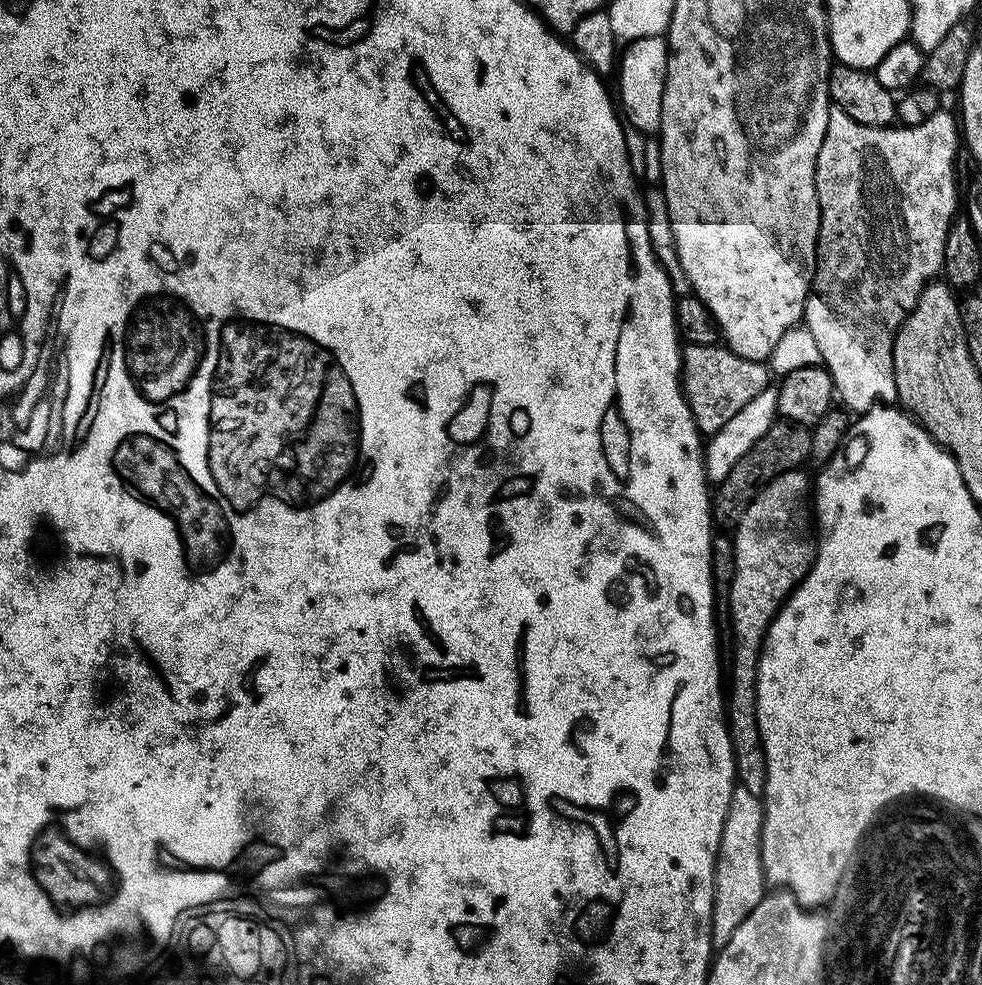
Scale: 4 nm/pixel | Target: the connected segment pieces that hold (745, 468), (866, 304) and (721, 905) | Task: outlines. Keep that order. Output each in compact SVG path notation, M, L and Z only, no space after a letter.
M777 422L766 430L766 434L759 442L736 463L734 470L726 474L726 478L715 489L712 514L717 525L735 525L740 516L750 506L750 502L759 494L761 488L765 488L778 474L797 471L804 463L810 460L811 431L802 424L789 424Z
M833 107L828 113L826 136L822 138L822 150L818 150L816 163L816 189L818 190L818 206L820 207L820 233L816 243L816 273L812 279L812 293L804 307L803 327L814 334L814 342L818 342L820 364L832 375L832 387L845 409L852 414L863 414L877 406L892 406L897 403L896 379L894 378L894 342L898 330L904 325L904 319L914 310L922 290L933 283L941 275L944 267L944 251L946 250L946 234L953 220L958 215L958 188L956 192L956 147L961 147L962 136L958 131L958 120L947 110L936 112L926 122L913 128L889 126L875 128L854 122L840 108Z
M739 784L731 795L722 840L715 864L714 910L711 916L711 936L715 949L722 949L733 937L733 931L745 921L766 895L764 866L761 864L760 836L764 824L764 805L761 797Z

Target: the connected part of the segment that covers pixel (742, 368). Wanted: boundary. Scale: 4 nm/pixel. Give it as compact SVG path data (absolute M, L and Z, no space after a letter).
M688 344L683 349L686 379L682 387L692 406L692 417L701 433L720 432L750 398L770 387L770 369L762 360L751 360L734 354L727 346L715 344Z

